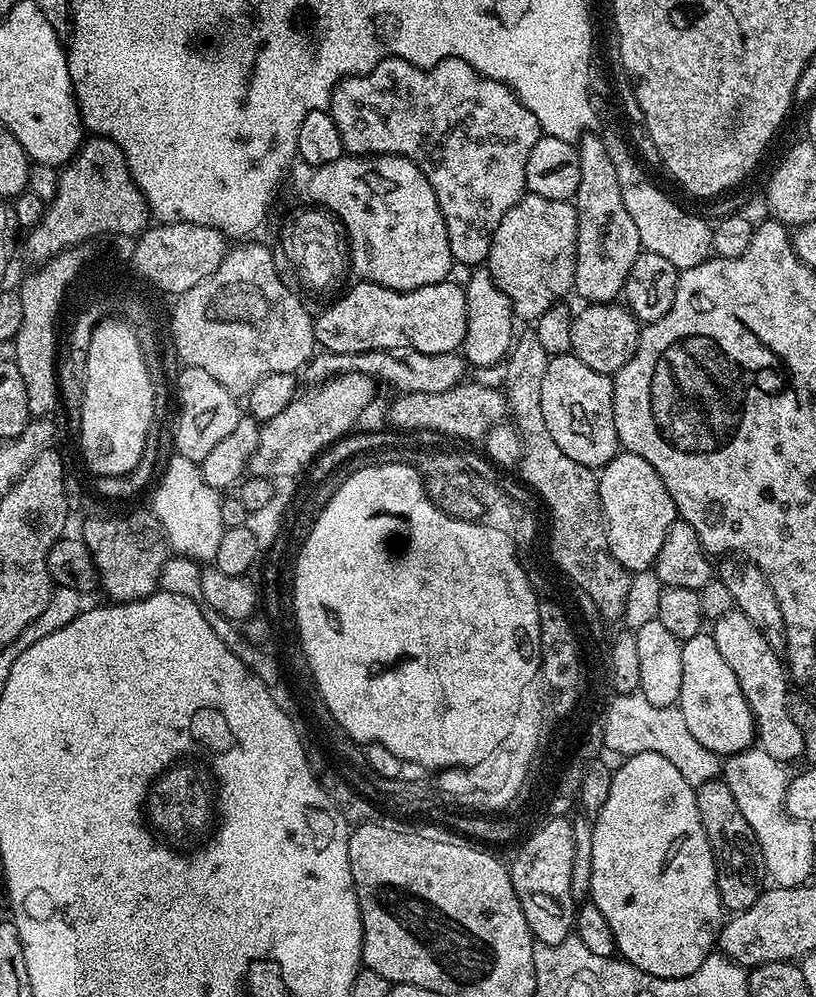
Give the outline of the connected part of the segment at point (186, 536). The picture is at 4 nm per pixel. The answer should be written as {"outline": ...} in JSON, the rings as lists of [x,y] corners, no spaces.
{"outline":[[[172,454],[162,472],[163,468],[155,485],[150,511],[163,528],[169,549],[177,557],[188,557],[197,562],[215,561],[218,542],[222,542],[225,529],[222,526],[221,493],[206,482],[199,463],[185,456]]]}

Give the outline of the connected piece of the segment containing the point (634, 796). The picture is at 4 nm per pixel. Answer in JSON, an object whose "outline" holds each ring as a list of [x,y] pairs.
{"outline":[[[643,752],[630,757],[620,769],[612,773],[610,795],[606,798],[606,806],[602,806],[602,810],[597,814],[592,837],[594,838],[594,862],[590,900],[598,906],[598,910],[602,910],[606,922],[610,922],[610,930],[614,930],[617,953],[638,970],[658,978],[673,980],[694,974],[694,970],[698,970],[698,966],[702,966],[702,962],[717,947],[722,921],[726,916],[726,909],[720,903],[716,885],[716,860],[712,857],[712,847],[706,838],[706,830],[702,830],[702,818],[698,814],[696,789],[690,786],[690,782],[686,782],[686,778],[682,778],[680,771],[671,762],[666,762],[666,758],[662,758],[662,754]]]}

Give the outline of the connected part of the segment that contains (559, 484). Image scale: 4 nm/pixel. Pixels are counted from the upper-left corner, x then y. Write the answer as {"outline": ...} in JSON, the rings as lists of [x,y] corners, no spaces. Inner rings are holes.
{"outline":[[[520,334],[515,337],[512,350],[503,365],[504,399],[508,402],[511,423],[519,432],[523,444],[518,473],[533,493],[542,491],[551,500],[555,512],[555,539],[552,545],[556,560],[587,588],[608,616],[616,616],[620,611],[620,603],[630,591],[633,573],[620,565],[608,545],[597,473],[566,458],[566,454],[558,450],[558,442],[554,442],[546,430],[546,418],[542,418],[542,378],[546,374],[549,359],[535,335]]]}

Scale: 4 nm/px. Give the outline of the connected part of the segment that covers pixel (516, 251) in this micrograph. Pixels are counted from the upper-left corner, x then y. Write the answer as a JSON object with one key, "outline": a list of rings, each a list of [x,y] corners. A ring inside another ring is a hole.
{"outline":[[[525,194],[517,204],[510,206],[510,210],[506,210],[502,222],[498,222],[498,230],[494,230],[492,235],[486,267],[498,290],[502,290],[502,294],[512,300],[513,313],[521,321],[535,322],[539,316],[546,314],[546,310],[561,303],[567,292],[573,291],[577,238],[578,218],[575,203]]]}

